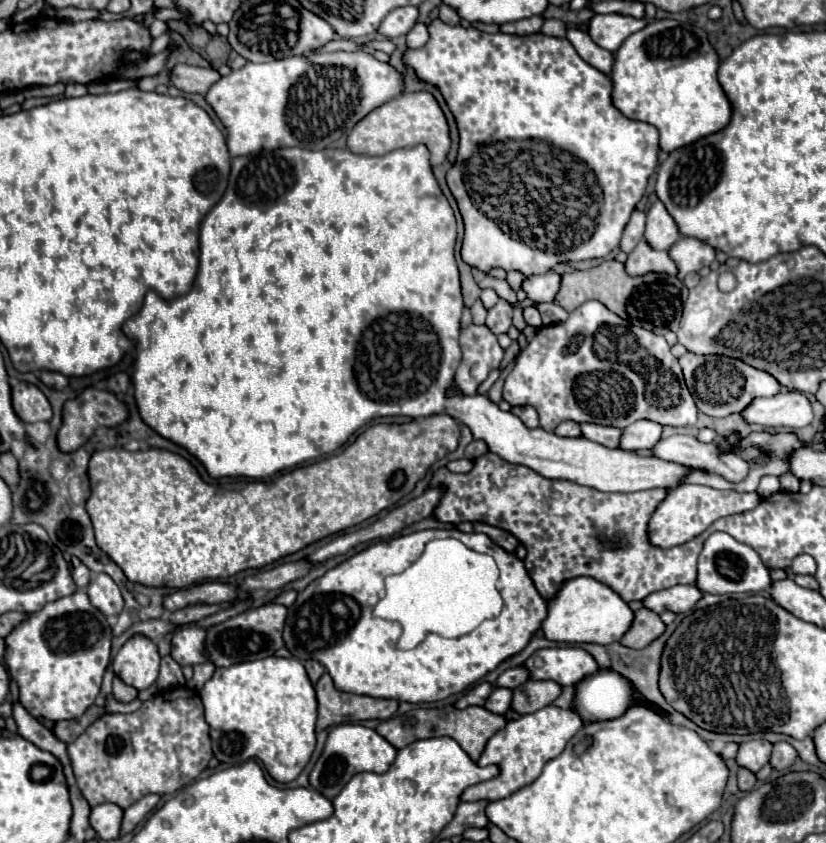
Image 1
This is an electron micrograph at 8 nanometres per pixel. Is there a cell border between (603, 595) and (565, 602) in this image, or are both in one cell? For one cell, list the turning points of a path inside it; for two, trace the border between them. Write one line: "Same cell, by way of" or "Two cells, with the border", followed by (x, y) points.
Same cell, by way of (584, 594)

